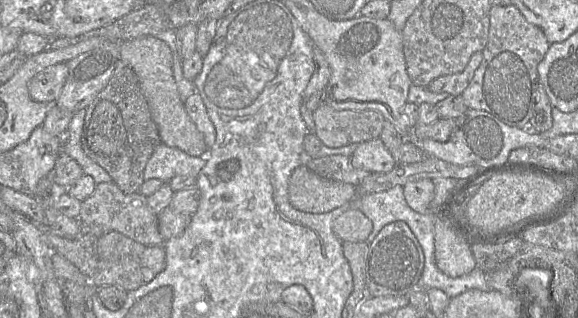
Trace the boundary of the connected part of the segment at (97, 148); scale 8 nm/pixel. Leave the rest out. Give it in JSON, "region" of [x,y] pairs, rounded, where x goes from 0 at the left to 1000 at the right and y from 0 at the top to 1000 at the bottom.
{"region":[[[204,186],[187,264],[149,340],[140,421],[145,481],[182,531],[215,607],[227,610],[240,604],[254,509],[277,447],[235,230]]]}

